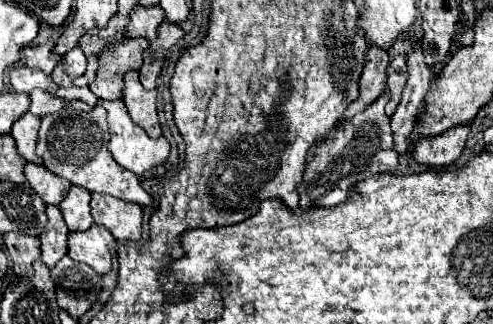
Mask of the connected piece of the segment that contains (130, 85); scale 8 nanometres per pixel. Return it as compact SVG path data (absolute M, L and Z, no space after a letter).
M128 71L124 75L124 97L128 113L136 125L140 125L148 135L160 135L160 123L156 113L156 91L146 91L138 79L138 71Z

